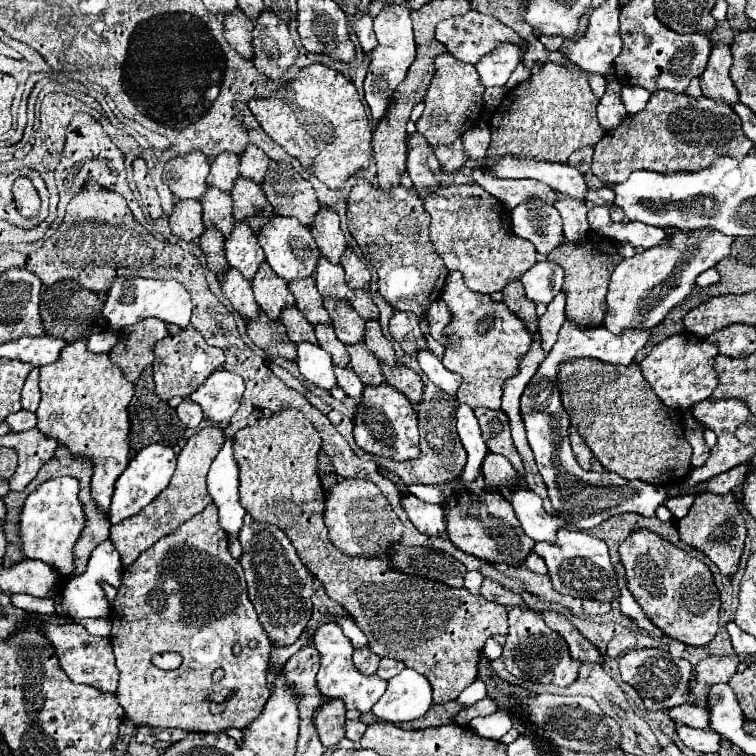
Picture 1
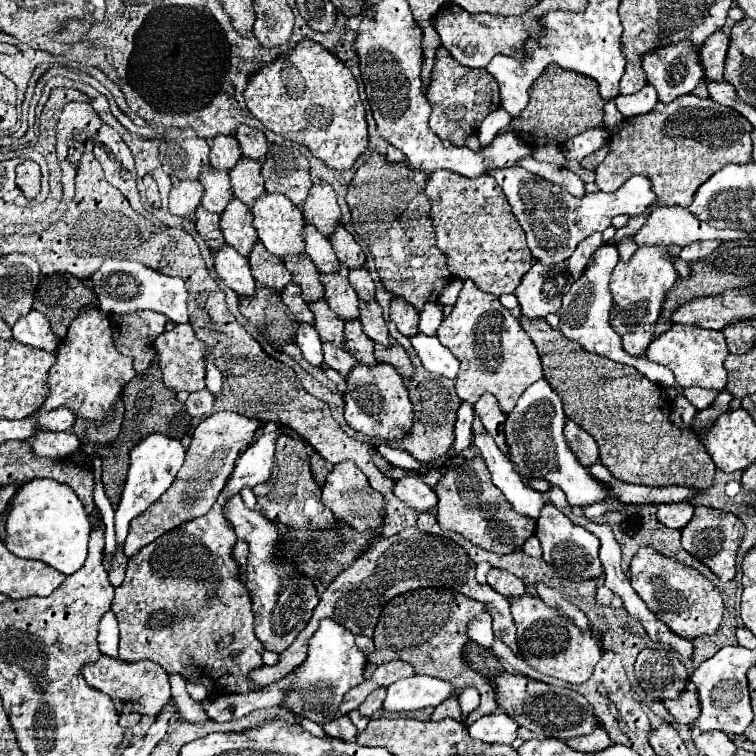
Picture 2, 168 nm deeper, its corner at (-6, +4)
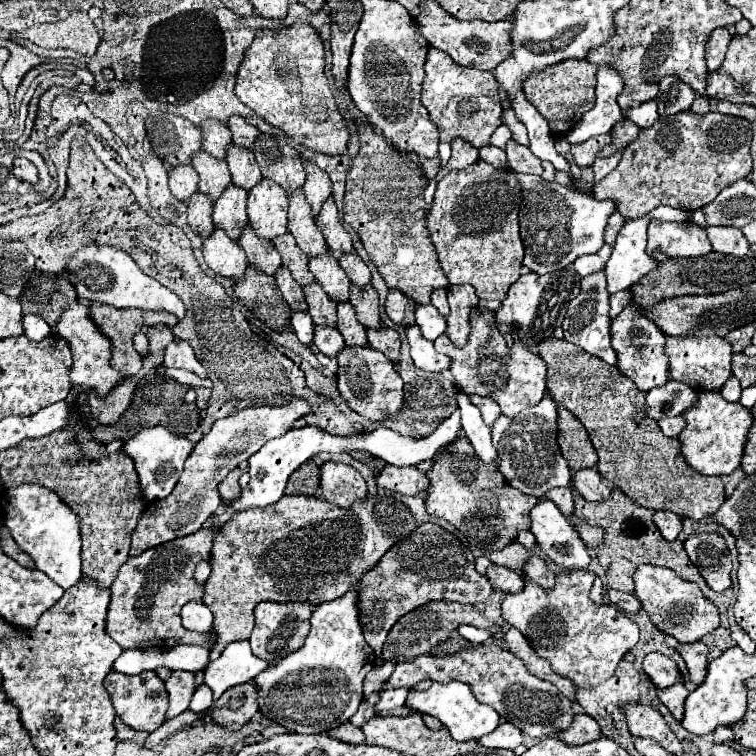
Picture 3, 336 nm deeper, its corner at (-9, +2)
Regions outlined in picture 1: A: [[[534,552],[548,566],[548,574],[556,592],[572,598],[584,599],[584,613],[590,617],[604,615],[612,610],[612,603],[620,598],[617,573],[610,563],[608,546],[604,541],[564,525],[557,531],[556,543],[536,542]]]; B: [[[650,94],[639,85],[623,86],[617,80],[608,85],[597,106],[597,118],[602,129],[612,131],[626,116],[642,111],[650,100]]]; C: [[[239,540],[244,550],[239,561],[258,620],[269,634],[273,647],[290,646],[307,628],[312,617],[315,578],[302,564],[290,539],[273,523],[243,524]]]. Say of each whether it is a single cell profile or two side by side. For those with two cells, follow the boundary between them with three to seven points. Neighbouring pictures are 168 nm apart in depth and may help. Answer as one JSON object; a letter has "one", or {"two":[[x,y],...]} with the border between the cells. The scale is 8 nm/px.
{"A":{"two":[[584,599],[593,598],[610,604]]},"B":{"two":[[623,86],[619,91],[619,96],[624,108],[629,113]]},"C":"one"}

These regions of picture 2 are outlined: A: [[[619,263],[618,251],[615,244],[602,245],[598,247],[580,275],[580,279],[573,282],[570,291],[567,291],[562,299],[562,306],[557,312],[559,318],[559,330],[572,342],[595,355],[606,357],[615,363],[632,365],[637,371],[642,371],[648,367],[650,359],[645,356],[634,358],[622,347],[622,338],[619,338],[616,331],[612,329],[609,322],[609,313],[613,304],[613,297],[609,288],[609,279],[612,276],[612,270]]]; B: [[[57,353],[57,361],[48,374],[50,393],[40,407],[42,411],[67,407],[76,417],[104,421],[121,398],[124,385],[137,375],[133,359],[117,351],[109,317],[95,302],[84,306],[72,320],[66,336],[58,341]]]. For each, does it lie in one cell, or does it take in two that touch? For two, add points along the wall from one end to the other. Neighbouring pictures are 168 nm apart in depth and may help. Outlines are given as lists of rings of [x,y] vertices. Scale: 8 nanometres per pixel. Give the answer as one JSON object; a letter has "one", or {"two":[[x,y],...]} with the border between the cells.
{"A":"one","B":"one"}

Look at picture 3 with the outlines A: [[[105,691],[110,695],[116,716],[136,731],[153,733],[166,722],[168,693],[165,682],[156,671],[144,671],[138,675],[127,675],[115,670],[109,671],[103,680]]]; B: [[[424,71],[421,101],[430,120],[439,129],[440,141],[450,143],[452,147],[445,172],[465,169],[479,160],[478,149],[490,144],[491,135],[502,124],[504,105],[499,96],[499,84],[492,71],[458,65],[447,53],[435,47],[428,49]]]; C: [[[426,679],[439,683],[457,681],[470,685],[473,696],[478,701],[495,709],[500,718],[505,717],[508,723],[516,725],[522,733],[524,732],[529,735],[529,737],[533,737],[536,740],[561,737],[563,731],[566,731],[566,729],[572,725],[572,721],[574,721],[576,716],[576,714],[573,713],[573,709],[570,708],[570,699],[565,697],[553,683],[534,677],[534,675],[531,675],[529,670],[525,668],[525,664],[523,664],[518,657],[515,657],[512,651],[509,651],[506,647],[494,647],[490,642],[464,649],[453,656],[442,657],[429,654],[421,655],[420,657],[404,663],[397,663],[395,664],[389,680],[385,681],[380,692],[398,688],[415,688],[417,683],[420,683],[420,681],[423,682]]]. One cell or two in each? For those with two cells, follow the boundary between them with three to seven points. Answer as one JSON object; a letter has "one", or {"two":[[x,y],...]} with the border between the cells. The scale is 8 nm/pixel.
{"A":"one","B":{"two":[[450,144],[457,138],[462,138],[477,149]]},"C":"one"}

